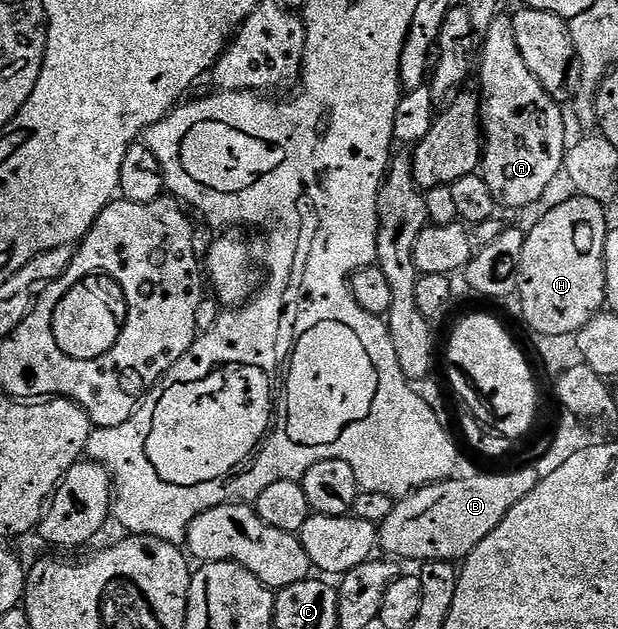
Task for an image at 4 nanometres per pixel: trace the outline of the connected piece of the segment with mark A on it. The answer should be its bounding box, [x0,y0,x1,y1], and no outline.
[479,16,565,210]

